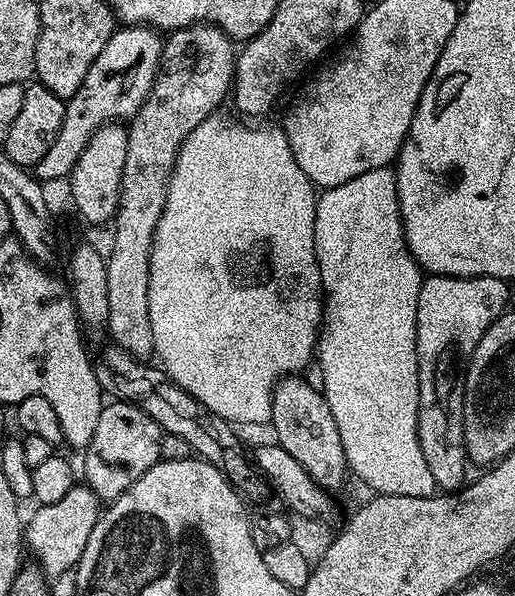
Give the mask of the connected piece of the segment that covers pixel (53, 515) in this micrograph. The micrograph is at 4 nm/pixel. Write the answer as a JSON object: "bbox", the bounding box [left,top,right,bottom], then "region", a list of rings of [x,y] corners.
{"bbox":[22,484,102,580],"region":[[[77,484],[49,506],[37,505],[32,519],[27,519],[22,530],[22,538],[30,549],[36,553],[35,565],[44,571],[45,579],[51,580],[62,576],[62,572],[73,569],[80,563],[82,552],[86,552],[86,540],[90,540],[90,532],[94,532],[96,519],[102,513],[102,505],[96,499],[97,491],[87,484]]]}

